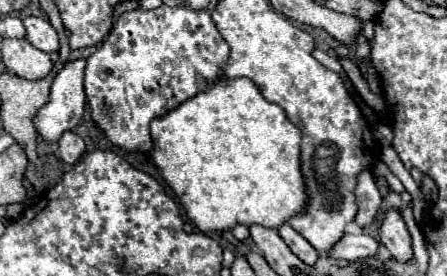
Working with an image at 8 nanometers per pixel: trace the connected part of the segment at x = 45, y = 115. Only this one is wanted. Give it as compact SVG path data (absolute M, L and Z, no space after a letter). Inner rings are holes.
M76 59L76 61L66 63L62 67L62 71L54 77L54 83L50 87L50 99L44 107L38 109L38 113L34 117L34 127L46 143L56 143L62 137L62 133L72 131L74 127L78 127L82 123L84 107L86 107L86 93L84 93L84 85L82 85L84 67L86 67L86 61Z

